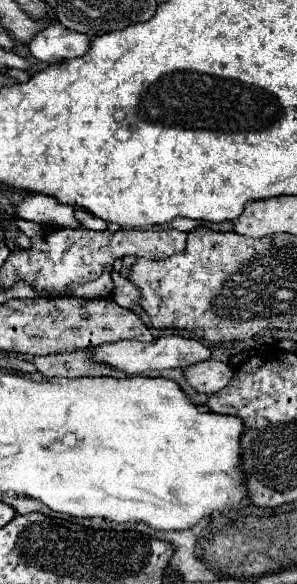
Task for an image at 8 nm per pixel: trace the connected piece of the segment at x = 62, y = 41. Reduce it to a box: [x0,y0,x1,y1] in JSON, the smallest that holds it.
[28,22,90,62]

